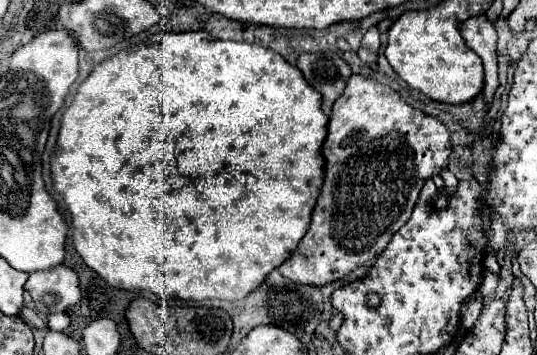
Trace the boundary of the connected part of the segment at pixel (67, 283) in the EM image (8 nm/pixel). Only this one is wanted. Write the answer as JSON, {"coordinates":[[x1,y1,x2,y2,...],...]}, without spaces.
{"coordinates":[[59,265,51,271,31,273,25,283,25,291,31,293,35,309,45,315,67,311,81,299,79,279,75,271,65,265]]}

